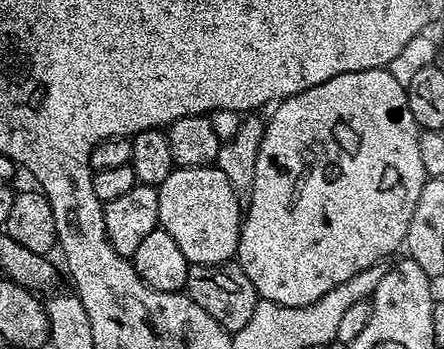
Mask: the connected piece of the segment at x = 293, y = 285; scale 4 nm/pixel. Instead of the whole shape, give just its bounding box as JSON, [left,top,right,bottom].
[238,68,426,307]

